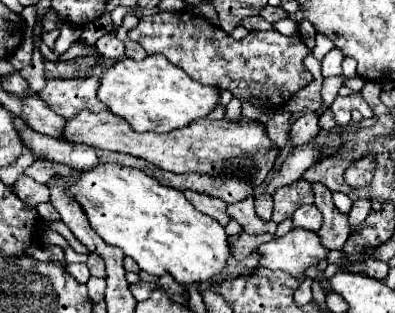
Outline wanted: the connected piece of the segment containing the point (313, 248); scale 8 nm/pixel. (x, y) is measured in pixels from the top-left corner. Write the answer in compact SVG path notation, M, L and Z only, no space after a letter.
M304 228L290 230L282 238L272 238L272 242L266 242L256 252L260 254L260 266L292 276L302 276L306 268L322 262L328 254L318 234Z

